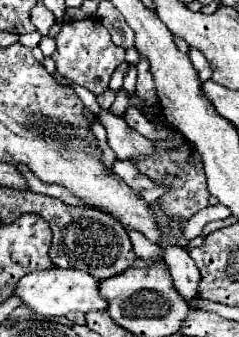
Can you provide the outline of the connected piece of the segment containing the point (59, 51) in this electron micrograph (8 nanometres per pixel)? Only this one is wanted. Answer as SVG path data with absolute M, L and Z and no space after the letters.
M84 18L62 24L62 30L56 36L56 52L52 54L52 58L56 62L56 72L98 96L108 90L108 82L114 70L118 68L118 64L124 62L124 48L116 46L110 40L110 34L100 20Z

